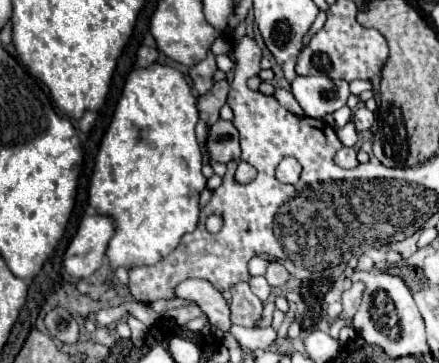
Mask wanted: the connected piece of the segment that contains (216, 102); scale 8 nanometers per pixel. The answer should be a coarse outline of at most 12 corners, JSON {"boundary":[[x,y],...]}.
{"boundary":[[218,81],[198,97],[200,121],[196,125],[204,163],[210,163],[206,135],[220,119],[230,85]]}

